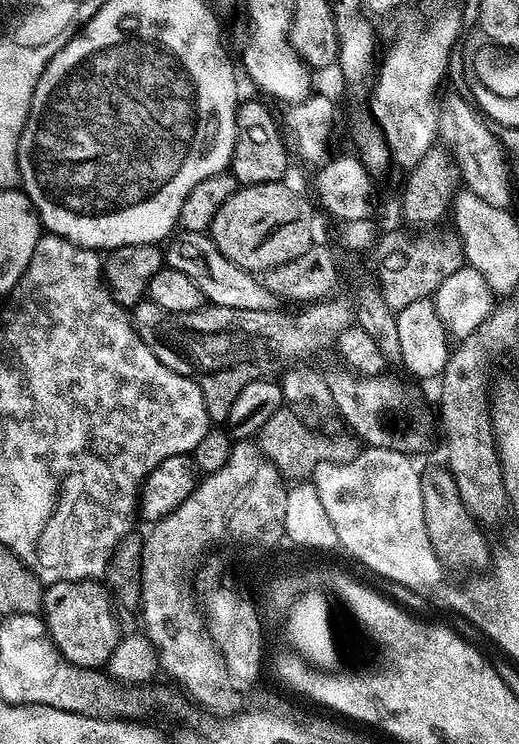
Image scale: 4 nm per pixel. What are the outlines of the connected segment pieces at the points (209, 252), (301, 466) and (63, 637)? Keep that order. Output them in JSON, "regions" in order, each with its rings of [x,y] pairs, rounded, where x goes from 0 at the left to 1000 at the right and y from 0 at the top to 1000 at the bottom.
{"regions":[[[[356,310],[333,316],[320,328],[320,355],[335,363],[351,363],[351,368],[382,384],[403,410],[418,409],[451,417],[526,417],[534,413],[536,401],[511,384],[507,375],[443,352],[443,347],[420,336],[407,316]]],[[[561,547],[538,548],[522,562],[513,562],[513,573],[497,582],[497,595],[520,621],[539,633],[541,640],[563,648],[578,648],[599,641],[601,633],[617,624],[663,624],[680,618],[696,608],[697,595],[690,589],[667,586],[632,586],[624,578],[607,581],[592,575],[563,554]]],[[[191,778],[116,780],[85,790],[81,832],[91,853],[100,856],[118,879],[154,898],[198,899],[220,879],[235,845],[216,817],[220,808]]]]}

